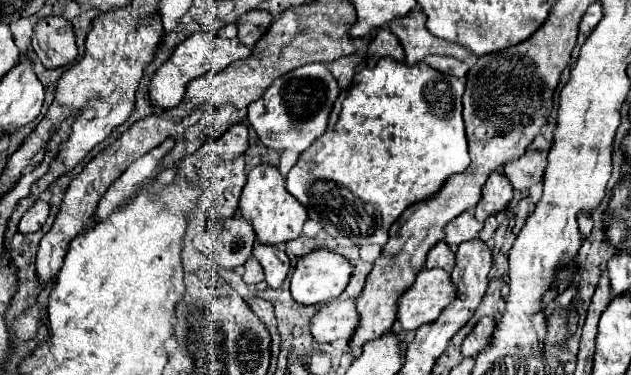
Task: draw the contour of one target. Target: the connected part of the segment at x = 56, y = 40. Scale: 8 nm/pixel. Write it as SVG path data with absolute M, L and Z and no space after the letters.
M57 16L43 18L33 32L33 50L45 68L61 68L77 58L71 22Z

